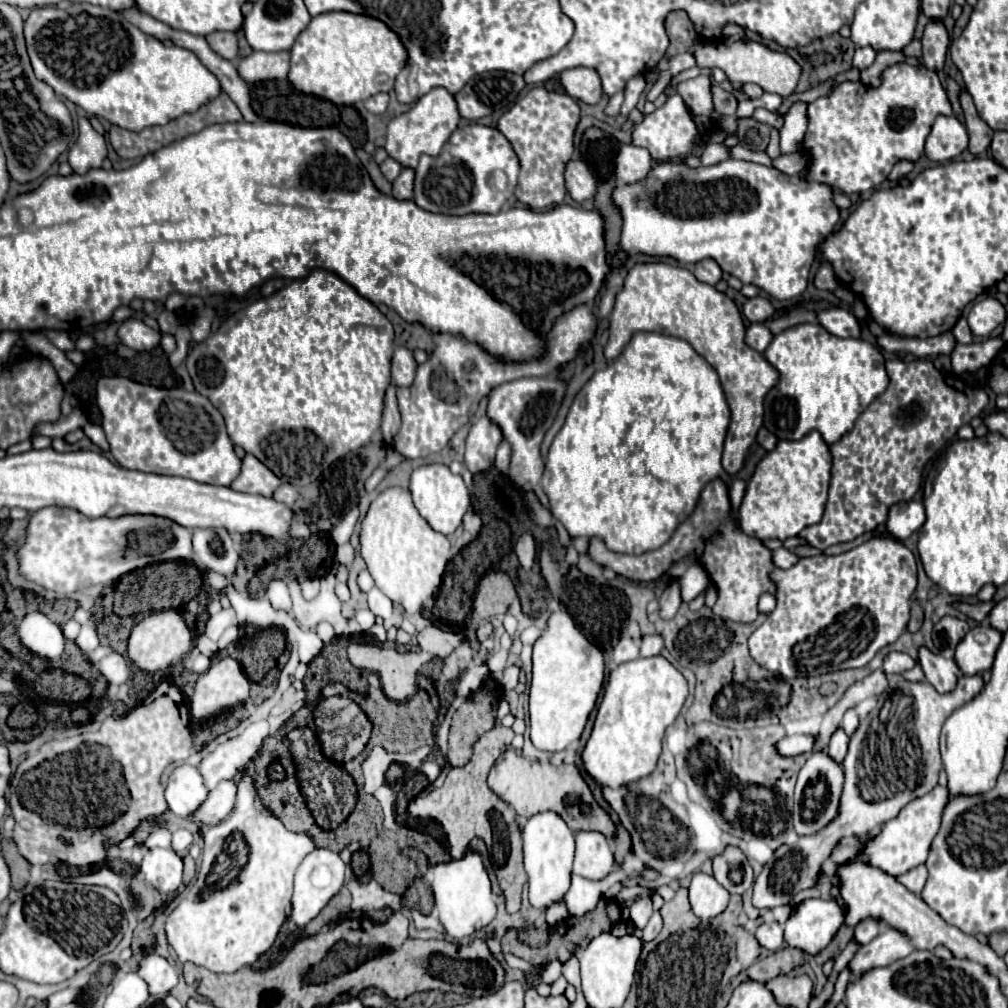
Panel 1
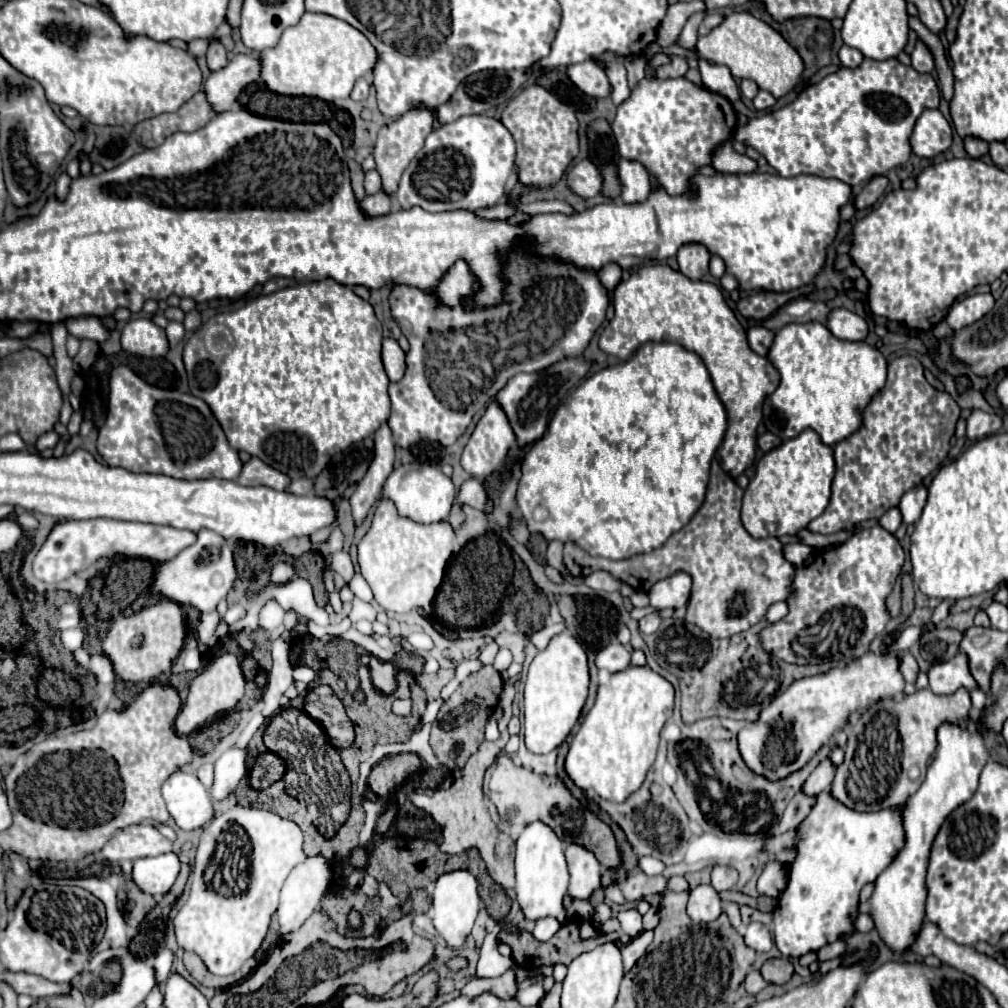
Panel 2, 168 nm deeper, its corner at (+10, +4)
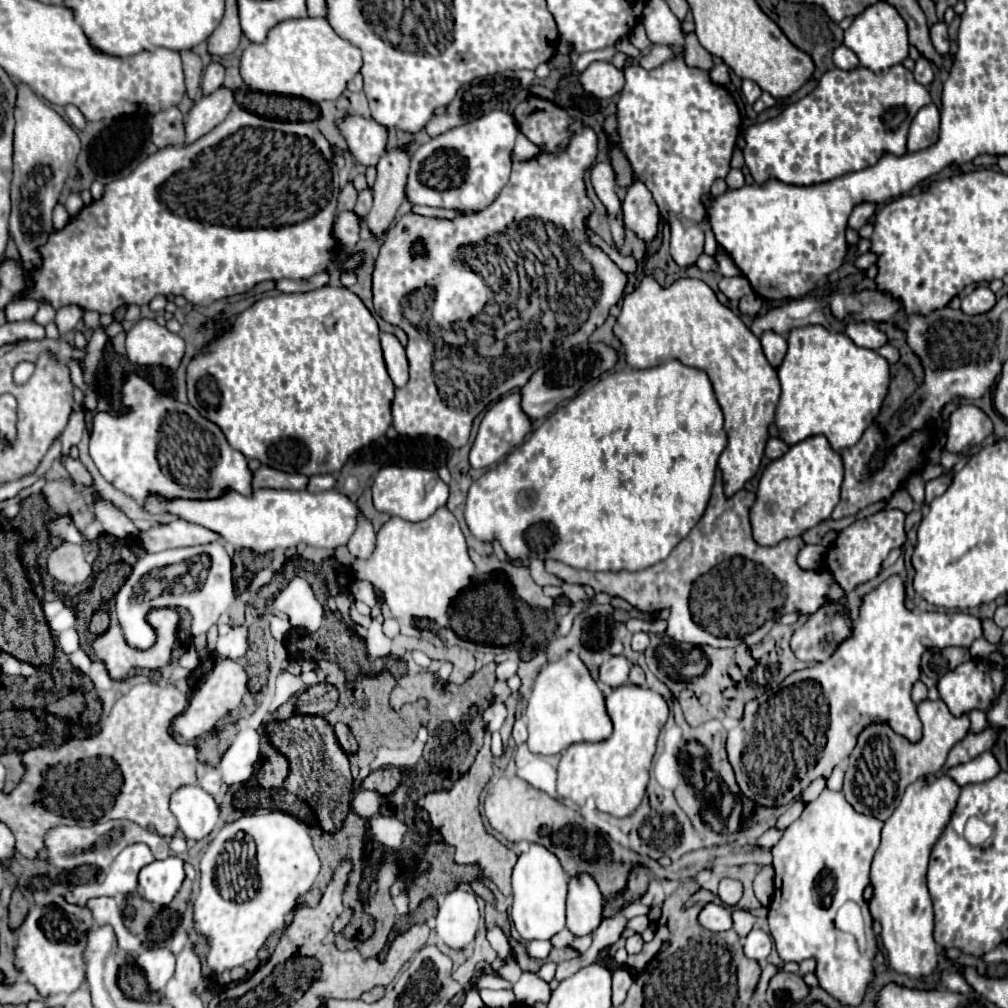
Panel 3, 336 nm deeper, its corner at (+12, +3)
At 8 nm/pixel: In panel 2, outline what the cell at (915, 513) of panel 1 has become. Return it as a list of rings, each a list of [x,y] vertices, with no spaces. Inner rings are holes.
[[[915,487],[911,491],[907,491],[903,497],[901,497],[901,503],[899,503],[899,509],[901,509],[901,515],[903,515],[903,523],[911,525],[915,523],[919,517],[921,517],[921,511],[927,503],[927,487]]]

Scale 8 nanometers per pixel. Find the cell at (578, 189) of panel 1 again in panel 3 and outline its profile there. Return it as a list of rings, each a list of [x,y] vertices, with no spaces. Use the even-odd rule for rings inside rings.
[[[597,162],[595,166],[591,166],[591,184],[593,190],[597,194],[597,198],[605,204],[605,208],[611,212],[611,216],[615,218],[617,212],[621,210],[621,200],[617,198],[615,190],[615,172],[611,168],[611,164],[607,162]]]

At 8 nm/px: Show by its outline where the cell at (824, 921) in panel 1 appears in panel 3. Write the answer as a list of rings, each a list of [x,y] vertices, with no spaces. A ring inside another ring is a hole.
[[[823,790],[817,800],[809,802],[803,810],[803,814],[785,830],[783,838],[773,846],[773,868],[775,868],[775,894],[779,896],[779,902],[769,904],[769,928],[771,936],[775,940],[777,952],[783,962],[801,962],[805,958],[817,960],[817,978],[819,984],[839,998],[843,1004],[859,1004],[863,998],[863,992],[867,984],[873,978],[873,956],[877,952],[875,936],[871,930],[871,916],[867,902],[863,900],[863,890],[869,886],[869,864],[873,860],[875,850],[879,848],[881,840],[881,828],[883,822],[875,816],[865,816],[853,810],[853,806],[845,800],[843,792]],[[847,900],[857,902],[865,912],[865,928],[867,928],[867,940],[869,946],[861,950],[851,934],[845,934],[835,928],[833,918],[839,906]]]

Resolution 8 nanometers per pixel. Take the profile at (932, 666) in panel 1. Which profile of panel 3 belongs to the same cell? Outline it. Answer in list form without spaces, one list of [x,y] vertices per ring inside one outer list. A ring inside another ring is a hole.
[[[985,660],[963,662],[937,682],[937,690],[955,716],[973,708],[985,710],[993,700],[991,664]]]

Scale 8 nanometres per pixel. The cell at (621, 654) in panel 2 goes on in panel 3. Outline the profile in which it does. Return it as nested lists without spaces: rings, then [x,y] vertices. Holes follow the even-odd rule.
[[[611,656],[599,666],[599,680],[609,686],[621,686],[629,680],[631,662],[625,656]]]

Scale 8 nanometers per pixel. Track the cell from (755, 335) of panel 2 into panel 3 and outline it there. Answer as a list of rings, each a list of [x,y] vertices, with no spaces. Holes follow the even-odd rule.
[[[767,330],[767,332],[763,332],[763,334],[759,336],[759,340],[761,340],[761,346],[763,346],[765,358],[769,360],[769,364],[771,364],[773,368],[777,368],[777,366],[781,364],[783,356],[785,356],[785,352],[787,352],[787,342],[785,342],[785,338],[779,336],[779,334],[775,334],[775,332],[771,332],[771,330]]]

